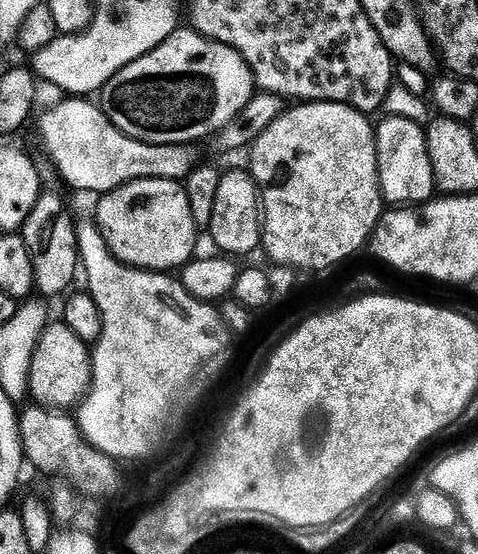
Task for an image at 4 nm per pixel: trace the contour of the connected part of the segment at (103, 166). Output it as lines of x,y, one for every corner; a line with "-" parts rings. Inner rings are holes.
69,96
66,102
58,104
54,110
49,110
41,118
41,138
45,141
43,150
49,154
55,168
61,175
66,187
74,186
77,190
90,190
94,196
109,194
115,188
125,186
135,180
144,178
158,178
181,182
192,170
199,165
197,159
198,147
193,144
147,144
127,136
106,116
96,101
86,100
81,96

